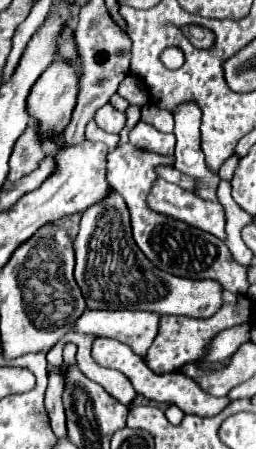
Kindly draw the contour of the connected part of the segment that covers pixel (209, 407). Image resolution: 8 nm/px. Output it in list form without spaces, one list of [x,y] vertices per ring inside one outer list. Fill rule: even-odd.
[[[96,339],[94,341],[94,347],[92,347],[92,357],[98,365],[102,367],[108,367],[108,369],[118,369],[122,371],[134,385],[136,393],[144,395],[148,401],[156,401],[156,403],[170,403],[170,405],[176,405],[180,407],[186,415],[202,415],[202,417],[212,417],[216,413],[220,413],[228,403],[230,403],[230,397],[212,397],[208,393],[204,393],[190,377],[186,377],[184,373],[180,371],[174,371],[174,373],[166,373],[166,375],[156,375],[150,371],[150,367],[146,365],[146,361],[136,355],[128,345],[116,341],[116,339]]]

